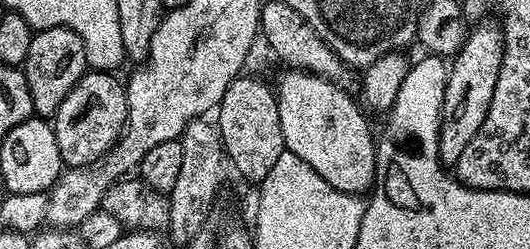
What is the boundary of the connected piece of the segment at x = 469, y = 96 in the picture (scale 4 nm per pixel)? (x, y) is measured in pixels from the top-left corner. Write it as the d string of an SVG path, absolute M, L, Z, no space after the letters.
M498 27L472 31L450 61L439 131L439 158L444 165L458 164L461 154L465 154L465 146L473 142L473 134L481 130L481 122L489 114L489 102L493 102L493 86L497 86L502 61L503 33Z

